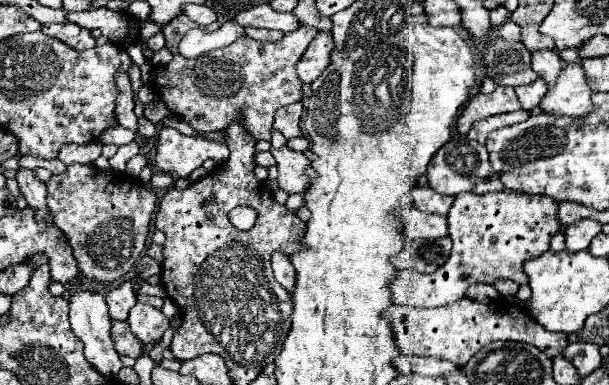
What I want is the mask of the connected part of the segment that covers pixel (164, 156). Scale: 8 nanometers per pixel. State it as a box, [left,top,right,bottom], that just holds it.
[155,127,229,177]

